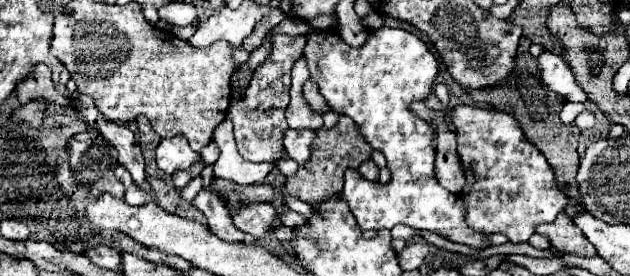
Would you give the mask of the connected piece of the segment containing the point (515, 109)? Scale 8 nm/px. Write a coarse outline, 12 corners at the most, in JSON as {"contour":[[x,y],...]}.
{"contour":[[522,37],[508,85],[468,95],[520,123],[576,205],[580,129],[560,121],[564,97],[540,83]]}

